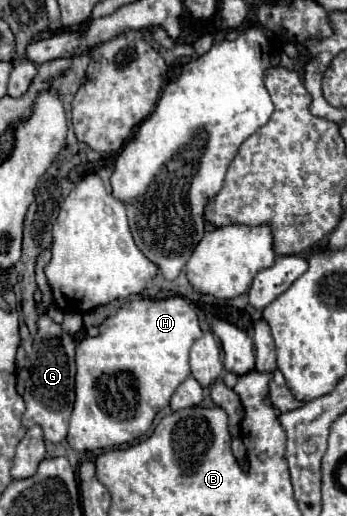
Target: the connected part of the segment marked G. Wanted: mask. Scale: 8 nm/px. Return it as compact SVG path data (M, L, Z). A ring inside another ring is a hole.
M46 313L38 317L38 335L34 341L34 351L30 353L30 377L32 383L24 389L24 403L26 411L22 415L22 425L26 429L40 425L44 429L44 437L52 443L60 443L66 439L68 433L68 419L74 407L74 353L76 343L74 339L62 331L58 323L54 323Z

